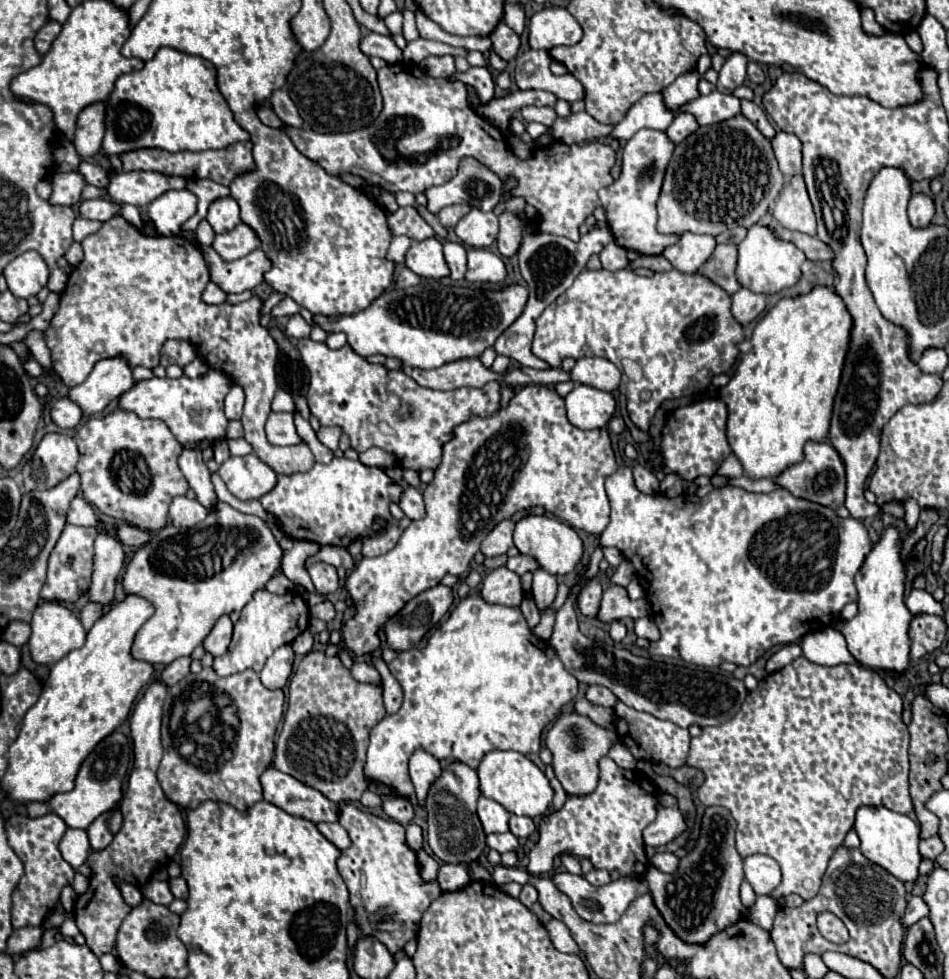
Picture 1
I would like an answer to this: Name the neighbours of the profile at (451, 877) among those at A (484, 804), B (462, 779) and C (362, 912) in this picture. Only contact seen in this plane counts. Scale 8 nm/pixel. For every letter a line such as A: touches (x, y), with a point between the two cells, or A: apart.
A: apart
B: touches (462, 866)
C: touches (438, 885)

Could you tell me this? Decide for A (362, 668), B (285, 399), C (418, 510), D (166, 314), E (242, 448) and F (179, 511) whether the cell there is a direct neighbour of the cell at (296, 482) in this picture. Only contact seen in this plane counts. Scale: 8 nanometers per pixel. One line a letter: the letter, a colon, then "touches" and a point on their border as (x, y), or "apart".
A: apart
B: apart
C: touches (402, 494)
D: touches (297, 472)
E: apart
F: apart

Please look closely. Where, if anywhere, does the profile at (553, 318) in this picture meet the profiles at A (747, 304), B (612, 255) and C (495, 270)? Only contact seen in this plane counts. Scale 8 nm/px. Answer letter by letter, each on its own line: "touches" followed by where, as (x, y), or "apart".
A: touches (733, 314)
B: touches (615, 270)
C: apart

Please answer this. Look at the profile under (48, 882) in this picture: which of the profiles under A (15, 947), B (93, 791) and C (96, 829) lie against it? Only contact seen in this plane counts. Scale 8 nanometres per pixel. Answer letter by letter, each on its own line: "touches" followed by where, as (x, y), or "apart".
A: touches (27, 926)
B: touches (59, 816)
C: apart

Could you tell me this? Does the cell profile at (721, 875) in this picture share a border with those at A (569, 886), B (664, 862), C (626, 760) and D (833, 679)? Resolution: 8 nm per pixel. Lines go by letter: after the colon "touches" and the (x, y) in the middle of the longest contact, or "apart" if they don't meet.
A: touches (647, 883)
B: touches (666, 872)
C: apart
D: touches (735, 826)

